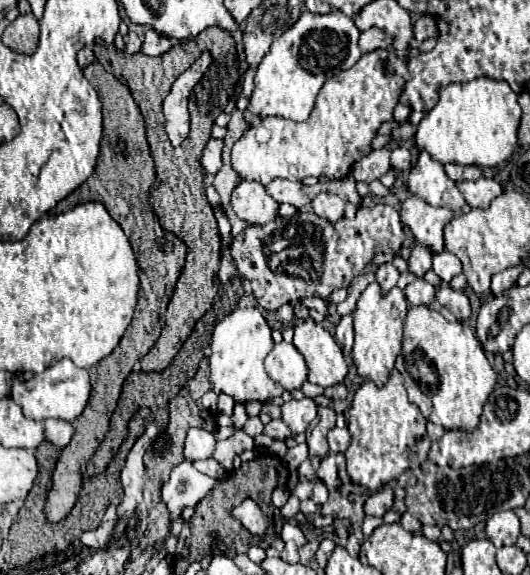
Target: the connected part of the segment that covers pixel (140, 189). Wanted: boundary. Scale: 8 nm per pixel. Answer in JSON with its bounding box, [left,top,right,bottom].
[46,61,186,523]

